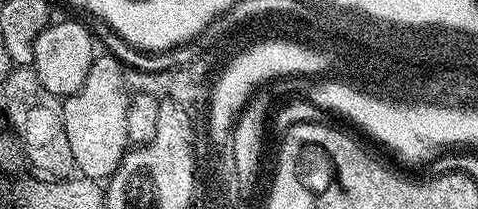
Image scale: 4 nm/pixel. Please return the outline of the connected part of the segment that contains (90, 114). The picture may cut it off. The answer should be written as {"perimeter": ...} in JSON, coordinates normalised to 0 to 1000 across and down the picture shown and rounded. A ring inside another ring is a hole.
{"perimeter":[[[205,254],[182,344],[182,383],[174,383],[174,421],[134,474],[132,612],[138,617],[167,847],[226,861],[249,804],[264,718],[272,713],[266,517],[274,426],[262,397],[262,354],[266,359],[264,321],[241,287],[241,268]]]}

